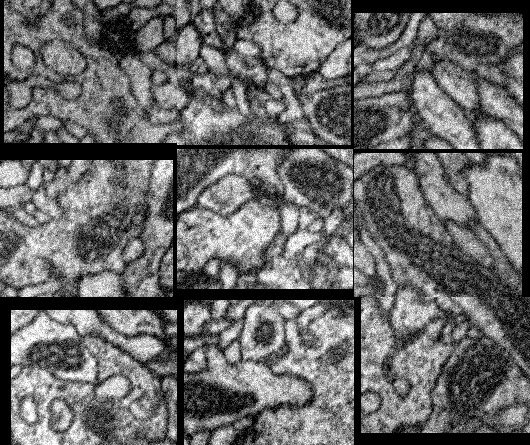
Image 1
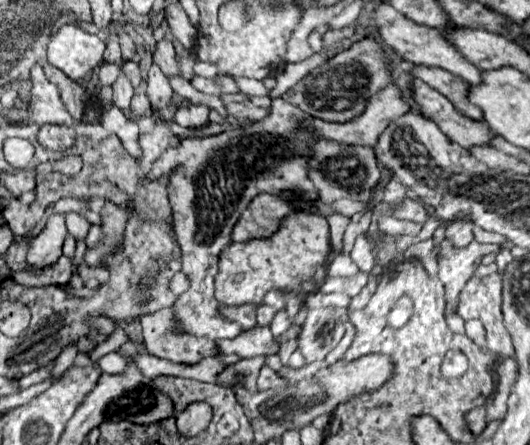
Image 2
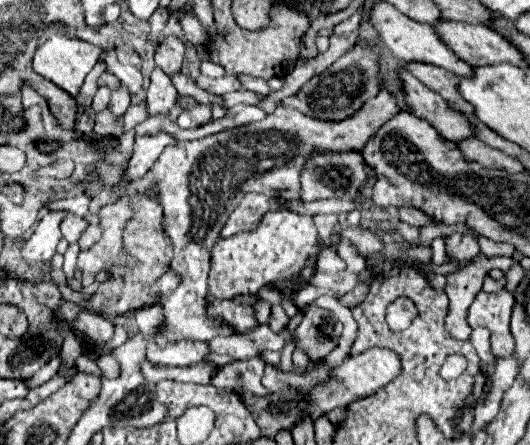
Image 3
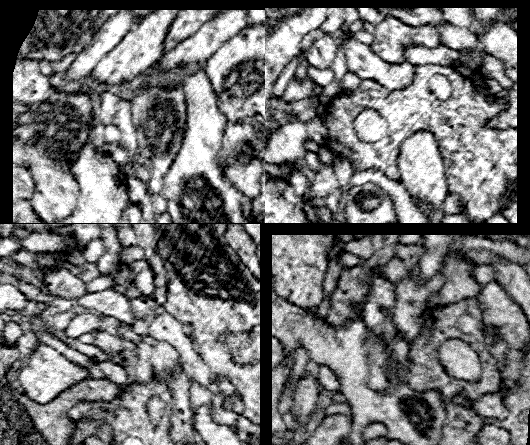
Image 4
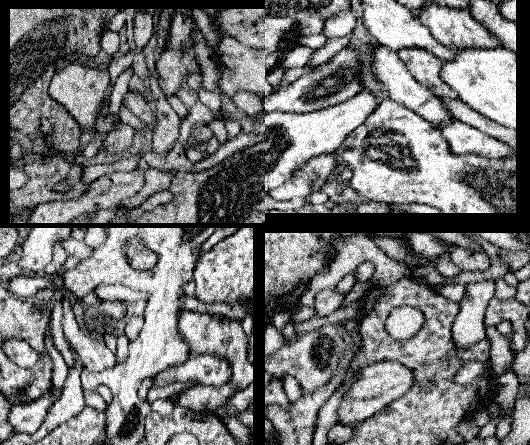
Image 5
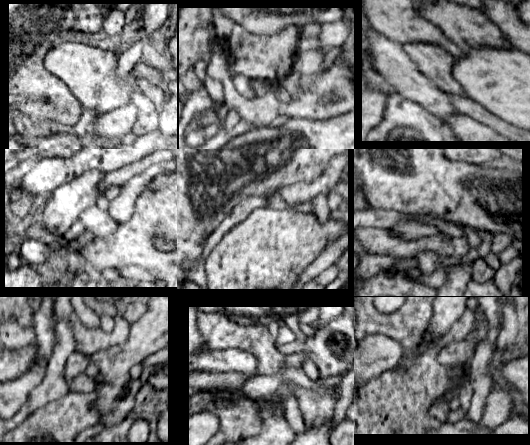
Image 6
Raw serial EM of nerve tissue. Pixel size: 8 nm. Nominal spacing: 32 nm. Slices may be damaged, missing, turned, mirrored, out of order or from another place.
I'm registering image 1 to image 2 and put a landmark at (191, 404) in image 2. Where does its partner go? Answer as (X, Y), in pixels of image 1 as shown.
(113, 375)

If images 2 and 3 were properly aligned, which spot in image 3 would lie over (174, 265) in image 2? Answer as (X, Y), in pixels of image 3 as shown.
(169, 263)

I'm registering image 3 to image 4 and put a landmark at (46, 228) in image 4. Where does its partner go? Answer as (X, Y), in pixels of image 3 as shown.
(221, 24)

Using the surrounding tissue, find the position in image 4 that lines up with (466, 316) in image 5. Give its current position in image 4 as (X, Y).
(381, 75)

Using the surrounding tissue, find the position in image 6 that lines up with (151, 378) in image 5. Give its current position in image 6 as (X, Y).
(149, 354)

